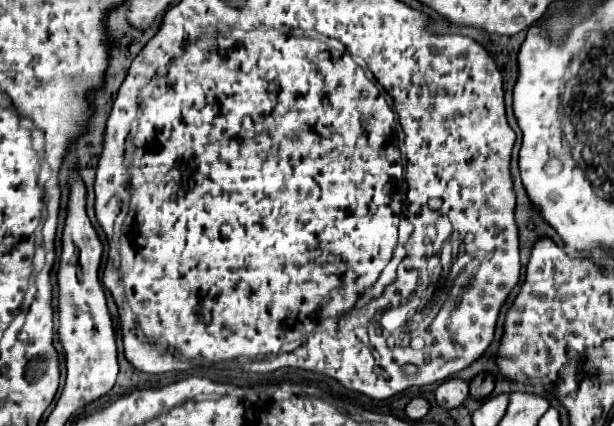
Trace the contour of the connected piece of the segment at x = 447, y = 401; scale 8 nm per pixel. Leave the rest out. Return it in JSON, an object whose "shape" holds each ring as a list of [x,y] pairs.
{"shape":[[[458,377],[448,379],[436,389],[436,401],[446,409],[460,407],[468,397],[468,385],[470,381],[466,379],[458,379]]]}

